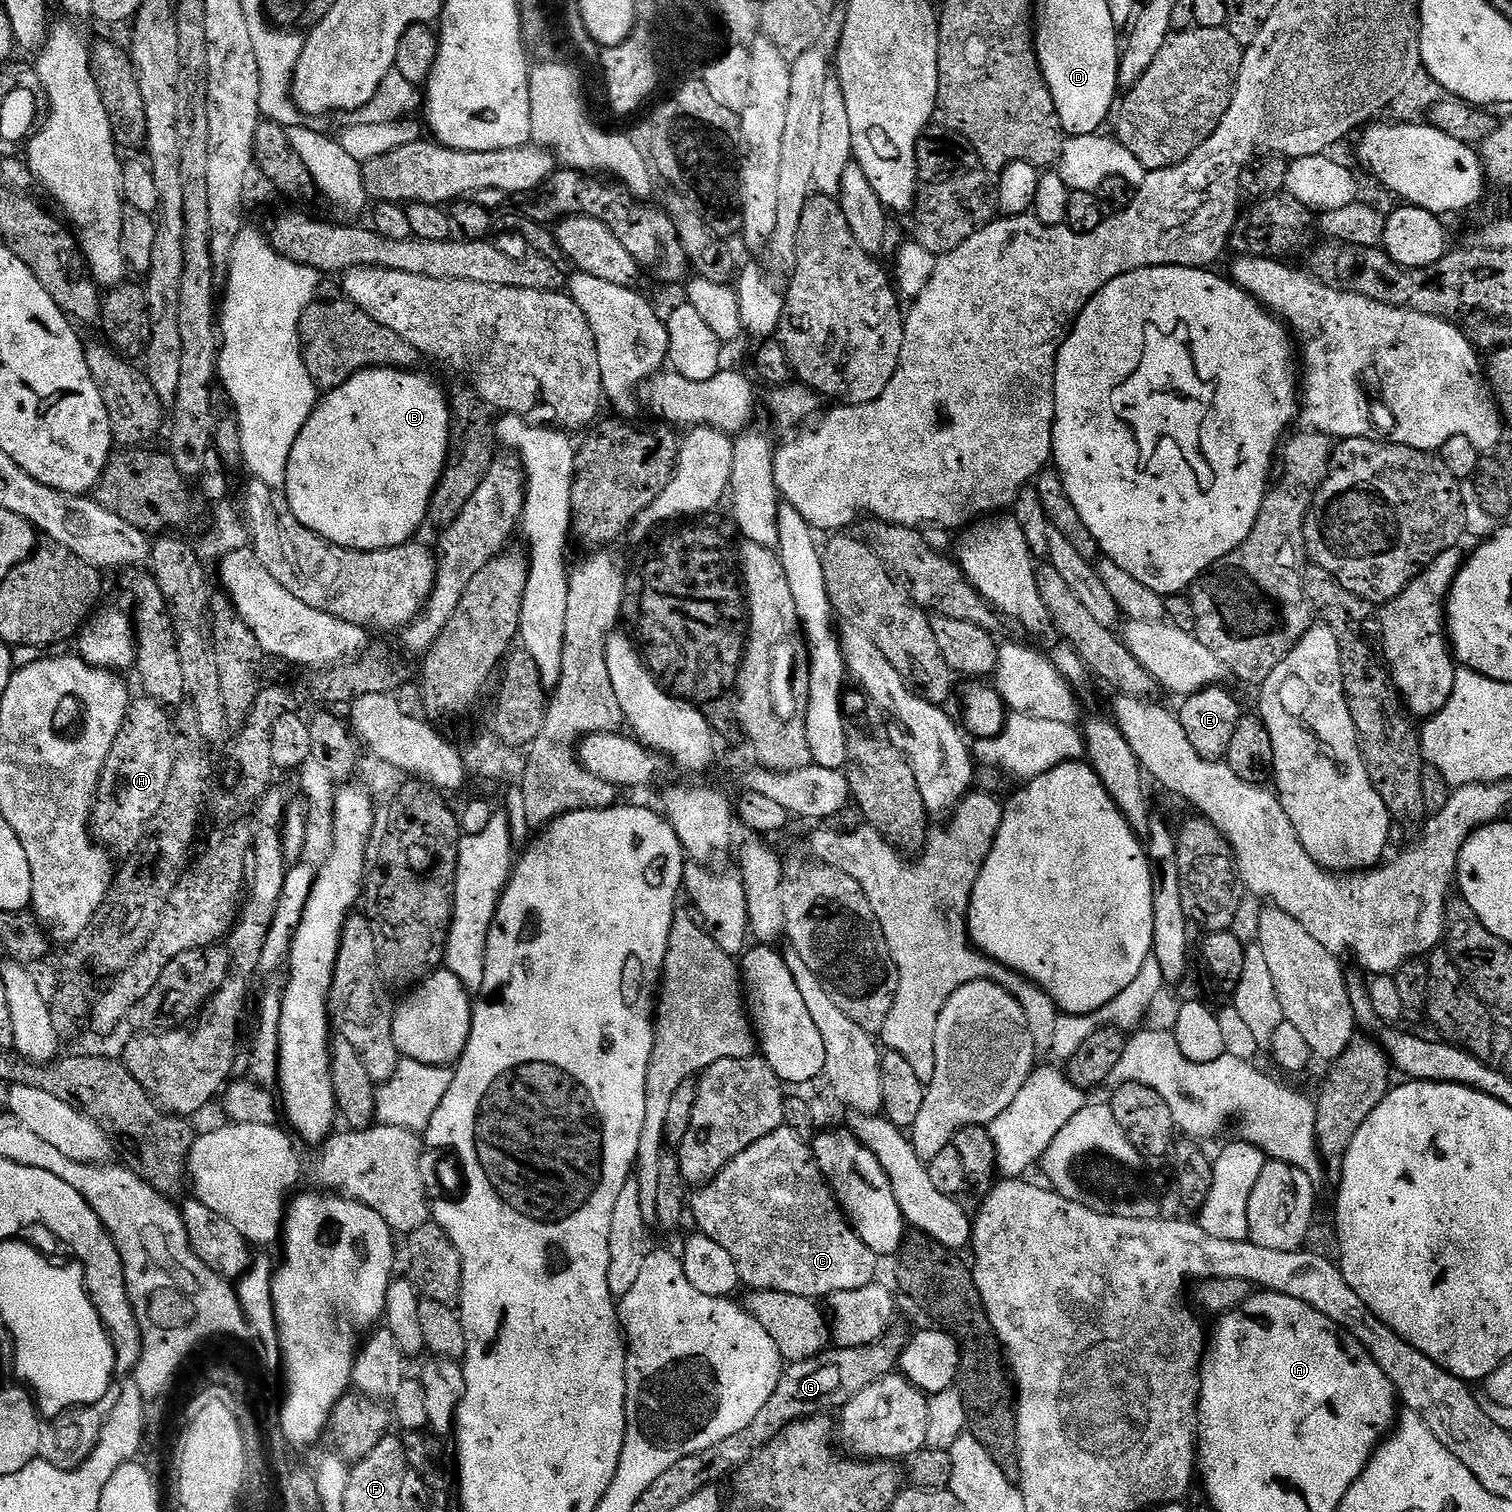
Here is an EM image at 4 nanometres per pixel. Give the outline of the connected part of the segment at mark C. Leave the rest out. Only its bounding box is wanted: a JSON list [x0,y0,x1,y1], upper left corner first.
[690,1127,877,1301]

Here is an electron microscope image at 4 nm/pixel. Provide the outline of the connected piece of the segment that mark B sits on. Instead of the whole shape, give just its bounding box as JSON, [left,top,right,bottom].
[283,368,452,552]

